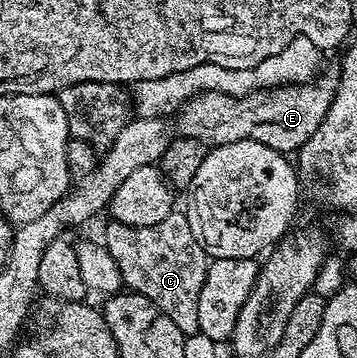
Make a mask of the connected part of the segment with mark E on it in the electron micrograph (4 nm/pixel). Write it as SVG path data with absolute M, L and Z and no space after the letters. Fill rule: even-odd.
M326 67L316 78L307 84L285 84L281 87L252 92L248 96L228 96L225 93L203 92L193 96L180 111L176 113L175 132L177 136L199 138L207 146L230 144L240 140L263 142L263 146L271 146L271 150L282 154L300 153L301 147L308 142L311 134L323 126L323 118L327 118L327 110L331 110L331 102L337 93L341 81L340 67Z

